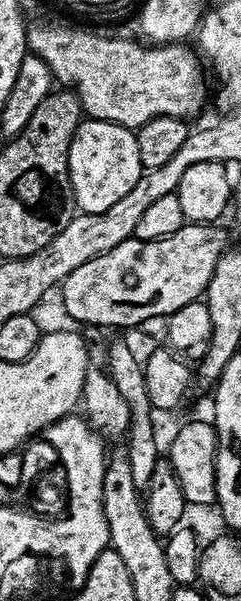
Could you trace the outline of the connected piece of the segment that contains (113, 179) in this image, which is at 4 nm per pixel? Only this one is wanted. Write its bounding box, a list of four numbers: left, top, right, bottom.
[68,120,142,213]

